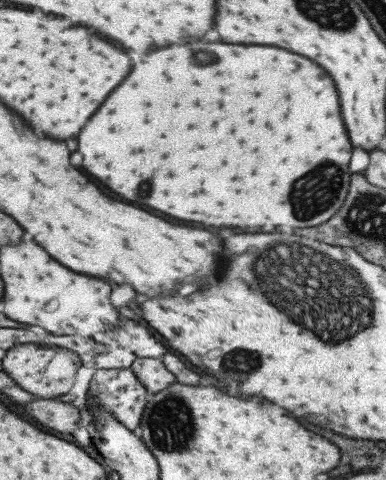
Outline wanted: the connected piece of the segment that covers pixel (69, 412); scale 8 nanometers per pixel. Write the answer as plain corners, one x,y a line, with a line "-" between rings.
36,400
26,404
26,410
32,418
36,418
40,424
54,428
58,432
72,434
81,423
78,421
79,411
71,403
64,403
58,400

